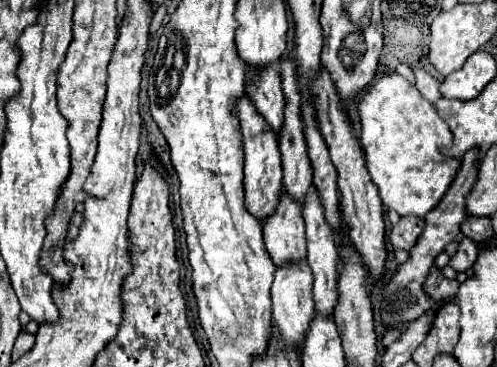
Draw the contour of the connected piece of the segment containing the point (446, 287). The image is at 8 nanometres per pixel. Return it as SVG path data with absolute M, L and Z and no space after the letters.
M436 267L428 275L428 279L424 281L424 291L438 303L454 297L458 293L458 287L460 287L460 283L456 279L446 279L440 273L440 269L436 269Z

